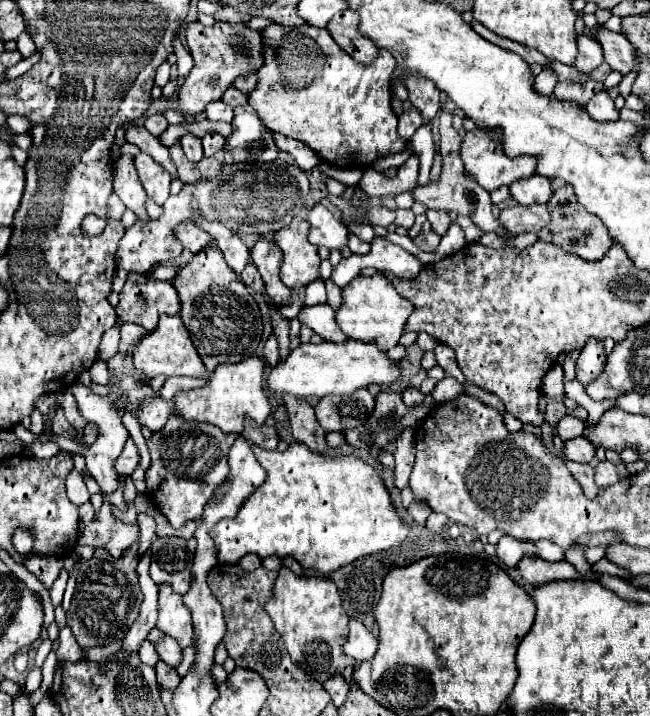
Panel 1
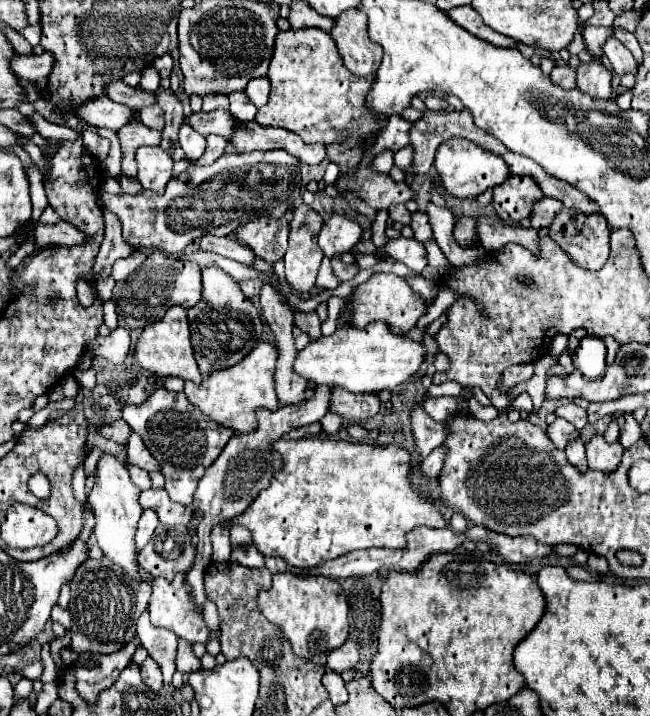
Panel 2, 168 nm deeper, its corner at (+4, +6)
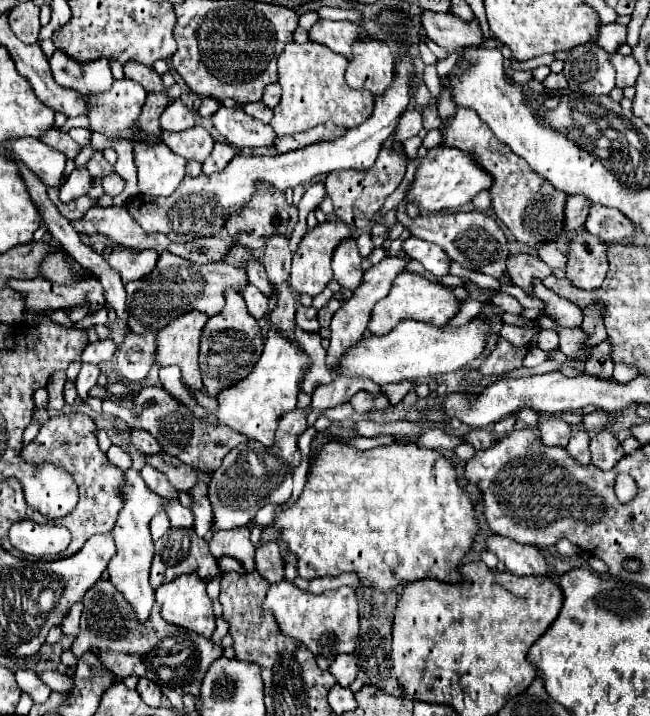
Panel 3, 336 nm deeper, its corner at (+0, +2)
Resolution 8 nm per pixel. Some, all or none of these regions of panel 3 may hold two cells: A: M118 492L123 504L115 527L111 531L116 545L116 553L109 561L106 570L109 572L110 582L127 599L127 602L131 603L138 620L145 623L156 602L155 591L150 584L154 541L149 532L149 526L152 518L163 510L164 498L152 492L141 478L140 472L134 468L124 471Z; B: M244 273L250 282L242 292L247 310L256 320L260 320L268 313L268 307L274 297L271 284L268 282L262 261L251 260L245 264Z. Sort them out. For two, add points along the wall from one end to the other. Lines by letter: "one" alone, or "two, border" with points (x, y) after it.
A: one
B: two, border (250, 284), (255, 285), (271, 299)

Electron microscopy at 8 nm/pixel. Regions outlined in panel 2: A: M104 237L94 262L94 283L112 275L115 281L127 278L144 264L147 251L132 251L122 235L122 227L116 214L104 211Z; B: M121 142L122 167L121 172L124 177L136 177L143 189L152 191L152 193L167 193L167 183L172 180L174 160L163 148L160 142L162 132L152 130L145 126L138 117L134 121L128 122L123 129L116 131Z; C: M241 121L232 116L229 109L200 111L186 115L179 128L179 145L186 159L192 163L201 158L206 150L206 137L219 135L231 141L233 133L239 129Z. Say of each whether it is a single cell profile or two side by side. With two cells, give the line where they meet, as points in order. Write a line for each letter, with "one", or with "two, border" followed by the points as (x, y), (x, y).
A: two, border (132, 253), (118, 258), (112, 264), (112, 274)
B: two, border (159, 145), (141, 145), (135, 151), (136, 176)
C: two, border (184, 121), (195, 129), (205, 137)

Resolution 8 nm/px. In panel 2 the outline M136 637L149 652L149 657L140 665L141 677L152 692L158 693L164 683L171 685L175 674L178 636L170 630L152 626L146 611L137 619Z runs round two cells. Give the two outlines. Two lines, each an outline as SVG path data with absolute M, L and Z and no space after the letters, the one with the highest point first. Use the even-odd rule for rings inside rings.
M148 611L140 614L136 622L136 637L149 652L148 656L159 664L164 683L171 685L175 674L175 657L178 647L178 636L170 630L152 626Z
M153 657L146 658L143 664L140 665L140 669L141 677L143 677L145 685L149 687L152 692L160 692L164 686L164 679L161 668L159 667L159 664L153 660Z

